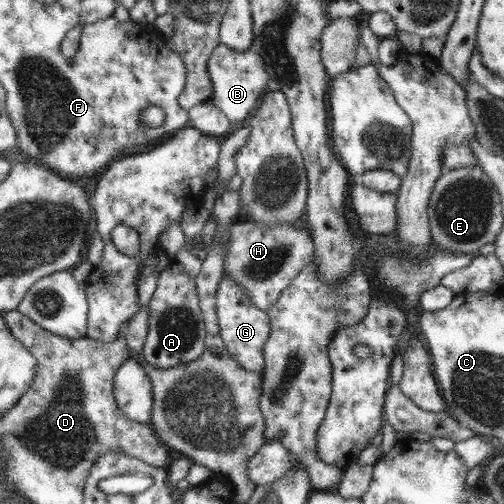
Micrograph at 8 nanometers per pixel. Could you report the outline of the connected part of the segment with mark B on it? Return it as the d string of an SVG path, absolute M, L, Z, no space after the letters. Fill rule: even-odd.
M222 43L214 48L214 52L208 59L208 73L212 79L212 87L214 87L210 102L220 107L230 122L247 120L267 92L266 86L268 86L270 75L262 60L262 56L254 50L238 51Z

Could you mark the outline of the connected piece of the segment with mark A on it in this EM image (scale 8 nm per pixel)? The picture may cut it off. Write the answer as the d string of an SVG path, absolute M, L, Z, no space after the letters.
M182 247L170 258L169 266L160 274L157 288L148 302L148 334L141 351L148 364L156 365L158 368L172 368L196 359L206 348L207 334L195 282L200 272L201 260Z

